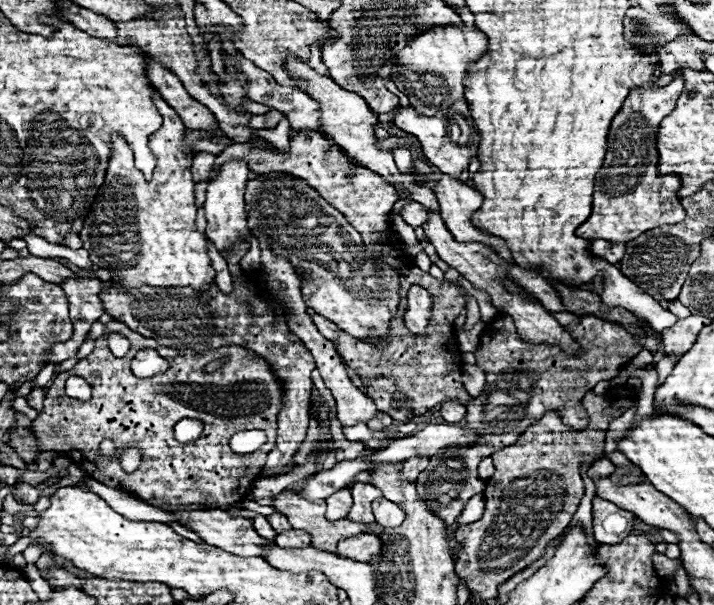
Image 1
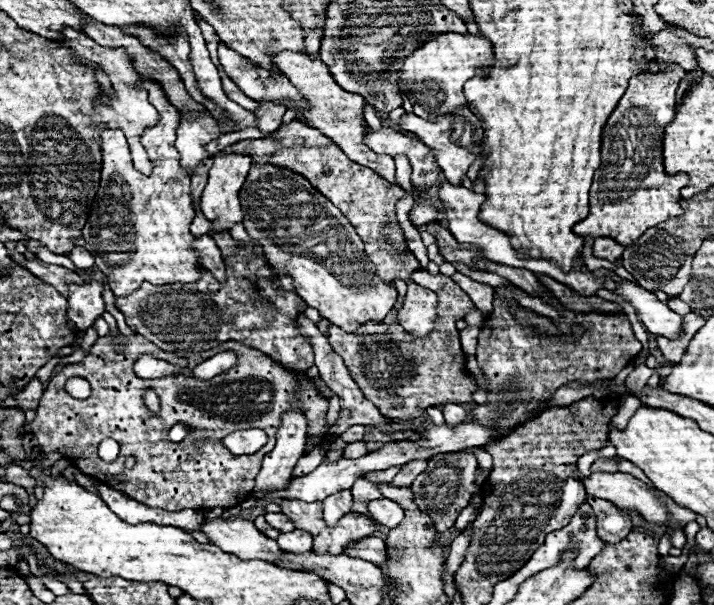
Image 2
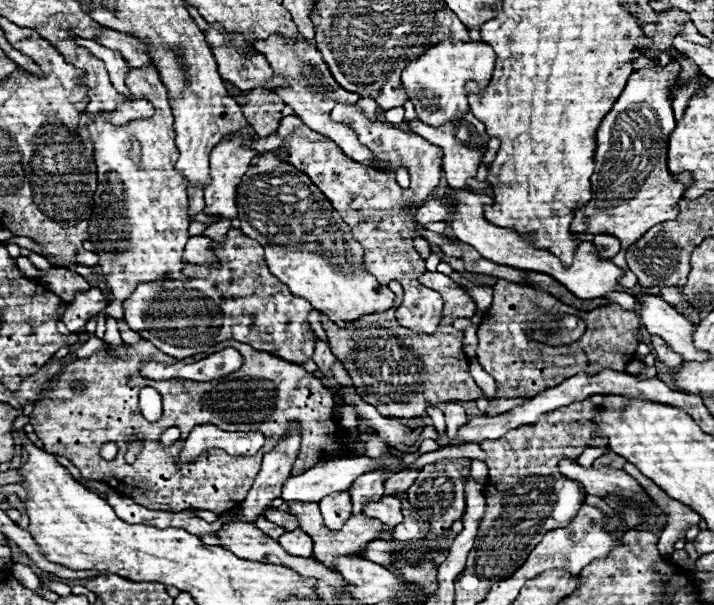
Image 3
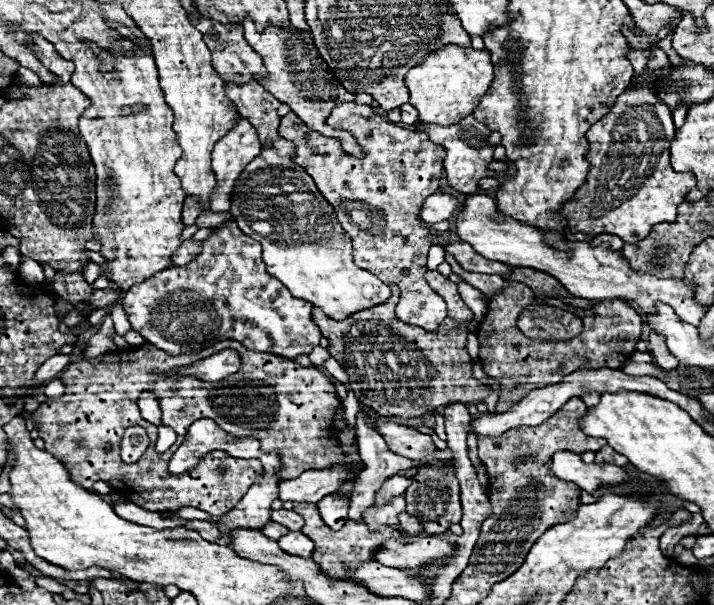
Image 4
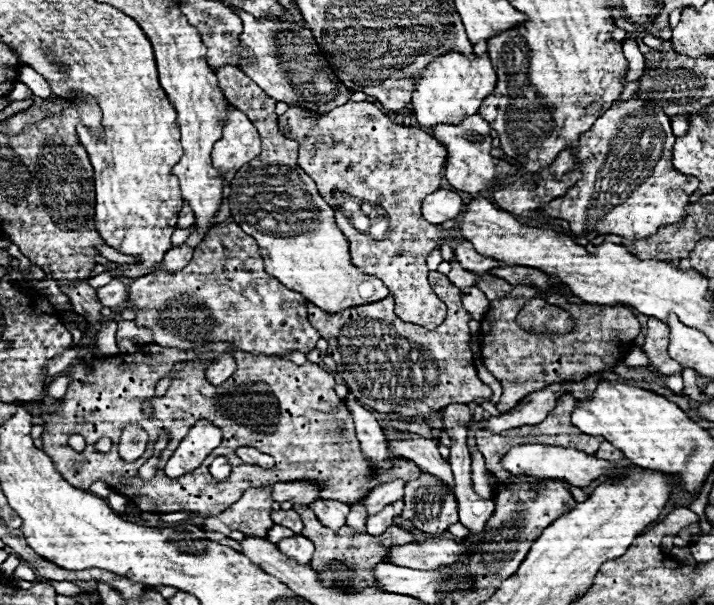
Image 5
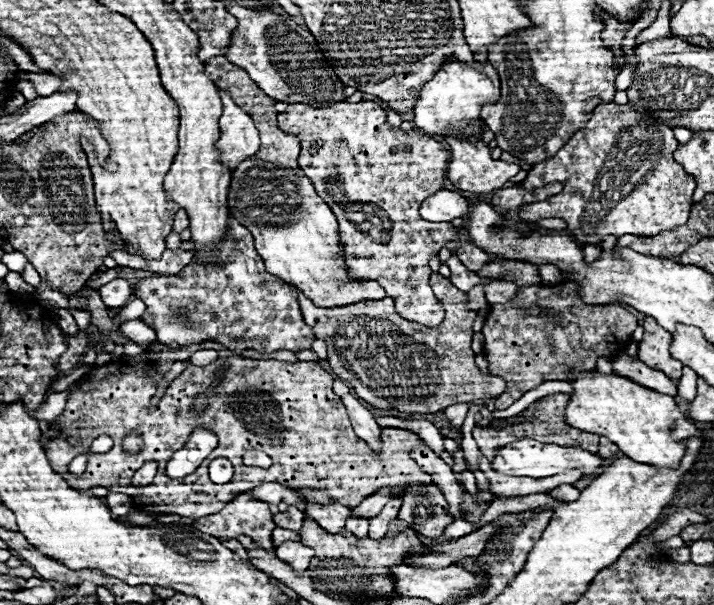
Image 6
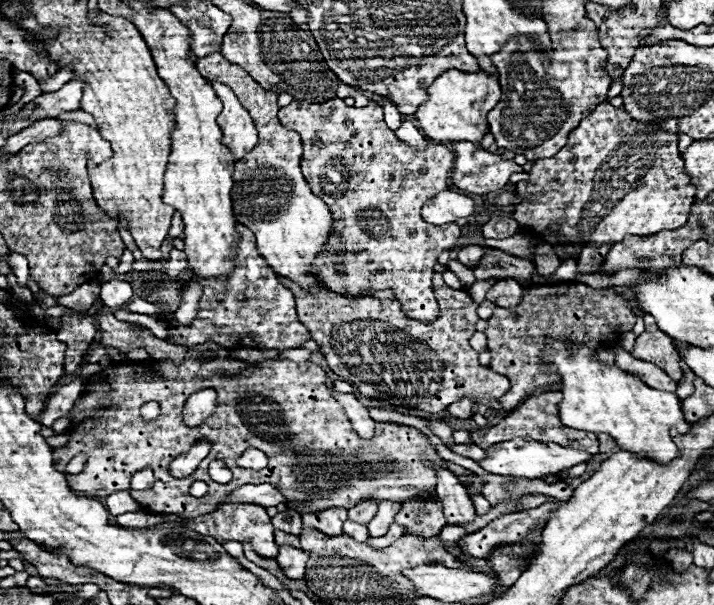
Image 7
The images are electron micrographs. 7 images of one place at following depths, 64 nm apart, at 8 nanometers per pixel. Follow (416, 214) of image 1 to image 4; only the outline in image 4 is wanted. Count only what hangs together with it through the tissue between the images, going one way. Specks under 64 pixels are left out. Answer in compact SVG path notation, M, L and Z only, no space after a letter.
M432 194L426 198L426 202L422 204L420 210L420 218L426 224L434 224L434 222L442 222L442 220L450 220L450 216L456 212L458 208L458 200L450 194Z

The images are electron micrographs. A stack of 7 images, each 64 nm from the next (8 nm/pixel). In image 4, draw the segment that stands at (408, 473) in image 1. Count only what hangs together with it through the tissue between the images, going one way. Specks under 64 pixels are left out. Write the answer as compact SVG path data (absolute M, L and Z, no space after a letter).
M394 474L394 476L392 476L392 478L388 478L388 480L384 482L384 486L378 490L374 506L384 504L384 502L388 502L388 500L390 500L390 498L394 498L394 496L404 494L404 492L406 492L406 488L408 488L410 484L412 484L412 478L404 478L404 474Z

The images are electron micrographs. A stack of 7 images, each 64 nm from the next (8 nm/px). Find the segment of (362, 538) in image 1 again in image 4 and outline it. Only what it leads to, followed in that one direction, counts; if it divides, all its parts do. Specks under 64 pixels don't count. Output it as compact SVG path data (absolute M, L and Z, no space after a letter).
M426 536L414 544L400 544L400 542L384 542L380 550L376 550L376 558L384 566L396 568L412 568L420 570L430 566L438 558L450 558L454 546L448 540L438 536Z

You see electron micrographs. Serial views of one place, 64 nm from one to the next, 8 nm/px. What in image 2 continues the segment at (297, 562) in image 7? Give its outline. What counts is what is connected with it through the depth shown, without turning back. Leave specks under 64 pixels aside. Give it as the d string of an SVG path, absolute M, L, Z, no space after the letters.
M294 530L294 532L286 532L280 534L280 538L276 538L278 546L286 552L294 552L294 554L304 554L312 550L312 536L304 530Z

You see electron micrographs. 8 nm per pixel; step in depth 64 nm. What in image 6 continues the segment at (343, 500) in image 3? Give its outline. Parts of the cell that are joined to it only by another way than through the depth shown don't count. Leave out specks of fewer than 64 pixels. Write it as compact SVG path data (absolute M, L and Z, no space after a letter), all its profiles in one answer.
M306 504L304 512L314 518L318 526L332 534L338 534L344 528L346 518L350 516L350 508L340 504Z

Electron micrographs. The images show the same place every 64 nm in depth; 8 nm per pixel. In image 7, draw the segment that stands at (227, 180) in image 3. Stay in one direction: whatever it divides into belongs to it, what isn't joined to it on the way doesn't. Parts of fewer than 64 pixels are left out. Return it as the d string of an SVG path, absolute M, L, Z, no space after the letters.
M212 82L212 86L224 104L224 110L218 116L218 126L222 128L222 134L224 134L222 142L224 146L228 146L228 150L232 150L232 156L238 162L238 158L242 158L244 154L248 154L248 150L256 146L258 132L254 128L254 122L248 110L244 110L238 104L234 92L220 82Z

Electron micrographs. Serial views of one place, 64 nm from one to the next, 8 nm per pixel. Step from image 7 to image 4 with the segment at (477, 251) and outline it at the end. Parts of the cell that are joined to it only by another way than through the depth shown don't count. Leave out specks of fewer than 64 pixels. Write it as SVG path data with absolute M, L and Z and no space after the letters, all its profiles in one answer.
M456 242L453 244L443 245L444 250L454 256L458 260L458 264L468 270L468 272L480 272L480 274L498 274L502 278L508 278L512 268L508 268L506 264L500 264L500 262L490 262L486 260L484 256L476 254L472 250L472 246L468 246L466 242Z

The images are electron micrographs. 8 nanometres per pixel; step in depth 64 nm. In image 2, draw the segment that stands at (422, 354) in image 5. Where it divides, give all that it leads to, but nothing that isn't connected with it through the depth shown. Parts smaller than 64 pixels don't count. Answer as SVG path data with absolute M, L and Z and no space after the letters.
M414 274L412 280L432 288L438 294L438 300L440 300L438 308L442 308L442 318L438 322L438 330L432 330L432 334L416 338L398 324L396 314L406 294L406 282L400 282L400 280L394 280L394 288L398 290L398 304L386 316L382 334L348 334L340 330L338 326L330 326L330 334L328 334L328 340L334 352L342 356L344 364L348 366L352 378L356 380L364 396L370 402L374 402L384 416L392 420L418 418L430 406L444 406L448 402L454 402L454 404L472 402L472 392L476 390L474 382L468 378L466 354L460 348L458 328L454 326L456 320L464 318L470 312L474 302L448 276L428 274L428 282L420 282Z

